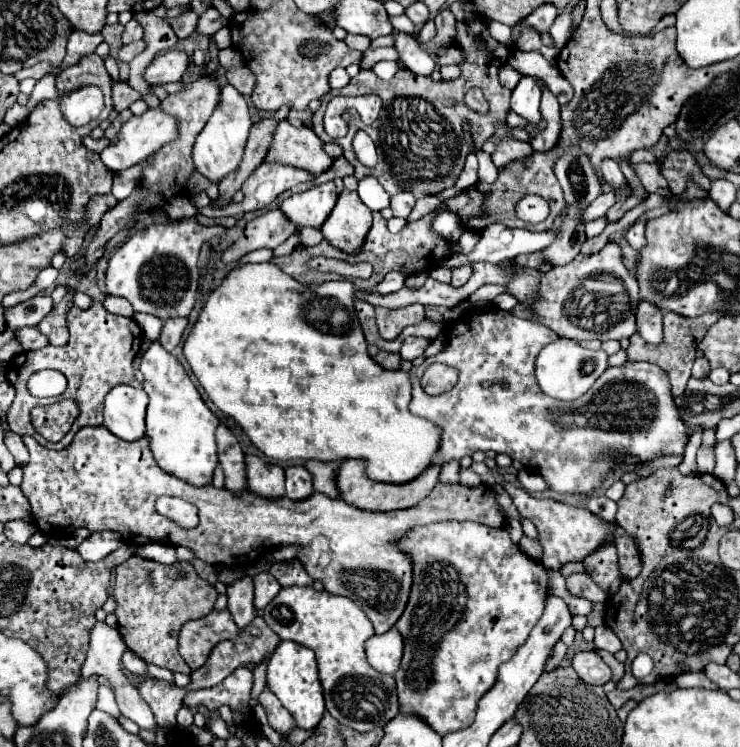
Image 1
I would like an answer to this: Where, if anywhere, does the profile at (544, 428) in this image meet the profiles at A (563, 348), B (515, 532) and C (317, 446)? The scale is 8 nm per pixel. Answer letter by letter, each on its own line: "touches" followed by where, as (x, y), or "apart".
A: touches (537, 379)
B: apart
C: touches (424, 416)

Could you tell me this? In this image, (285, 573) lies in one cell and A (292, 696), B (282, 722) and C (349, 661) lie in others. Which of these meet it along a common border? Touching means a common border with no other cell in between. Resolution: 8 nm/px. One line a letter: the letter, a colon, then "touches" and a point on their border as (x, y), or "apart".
A: apart
B: apart
C: touches (297, 585)

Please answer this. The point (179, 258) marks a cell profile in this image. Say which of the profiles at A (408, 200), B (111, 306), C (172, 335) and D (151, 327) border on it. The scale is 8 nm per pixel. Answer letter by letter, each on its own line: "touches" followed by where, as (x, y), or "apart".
A: apart
B: touches (124, 299)
C: touches (175, 317)
D: touches (150, 314)

